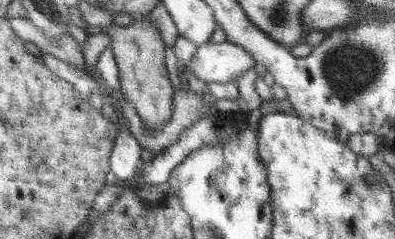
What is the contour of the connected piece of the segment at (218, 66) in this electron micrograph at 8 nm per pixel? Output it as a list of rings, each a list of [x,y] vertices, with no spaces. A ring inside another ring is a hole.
[[[226,40],[219,44],[209,42],[197,47],[191,64],[187,64],[183,69],[191,70],[204,82],[229,82],[236,81],[238,76],[253,66],[259,67],[251,53]]]

